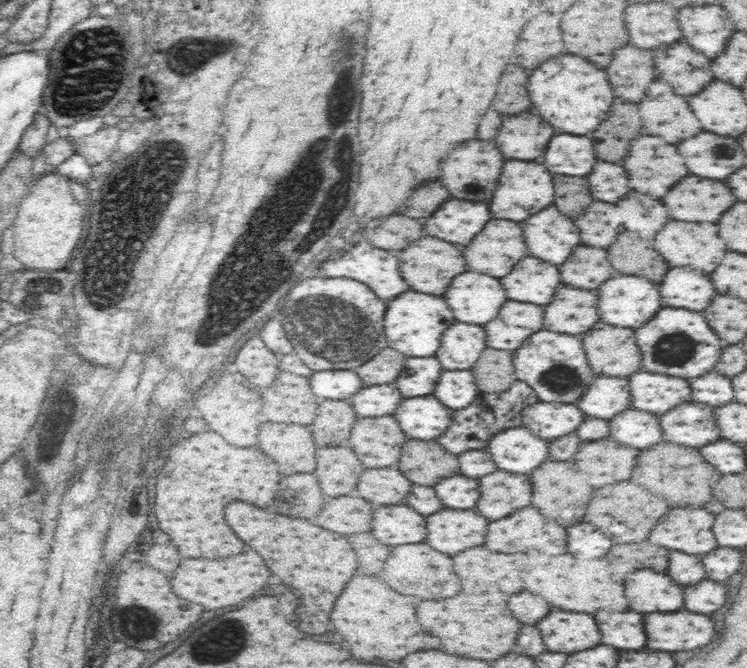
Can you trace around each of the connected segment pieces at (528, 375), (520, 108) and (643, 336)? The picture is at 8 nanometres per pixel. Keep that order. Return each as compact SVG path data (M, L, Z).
M536 332L528 338L514 356L517 380L528 382L542 402L576 403L587 385L594 380L594 372L588 366L582 340L570 334Z
M508 66L498 88L498 100L496 100L496 110L502 114L518 114L530 108L530 98L526 90L526 70L520 66Z
M662 308L650 322L646 322L636 330L638 346L642 348L642 368L641 370L658 370L658 374L674 374L683 379L693 379L714 372L714 364L720 360L725 343L720 337L710 330L709 322L700 312L690 312L690 310L678 310L678 308Z

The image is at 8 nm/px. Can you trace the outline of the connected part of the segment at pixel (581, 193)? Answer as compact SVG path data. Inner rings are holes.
M556 174L554 188L556 188L556 206L566 216L574 216L578 210L584 210L592 202L586 178L562 178Z

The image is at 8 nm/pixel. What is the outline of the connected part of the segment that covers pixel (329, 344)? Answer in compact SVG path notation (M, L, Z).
M308 278L296 284L280 314L290 314L284 322L285 334L293 346L295 354L306 366L314 371L329 368L352 369L358 367L358 360L367 360L370 354L378 354L384 338L383 320L386 302L382 302L374 292L350 278Z

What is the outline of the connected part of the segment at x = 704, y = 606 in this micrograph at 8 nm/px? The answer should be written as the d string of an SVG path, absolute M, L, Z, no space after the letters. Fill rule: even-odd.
M704 580L696 586L684 588L686 608L698 614L712 614L726 604L726 588L718 582Z

